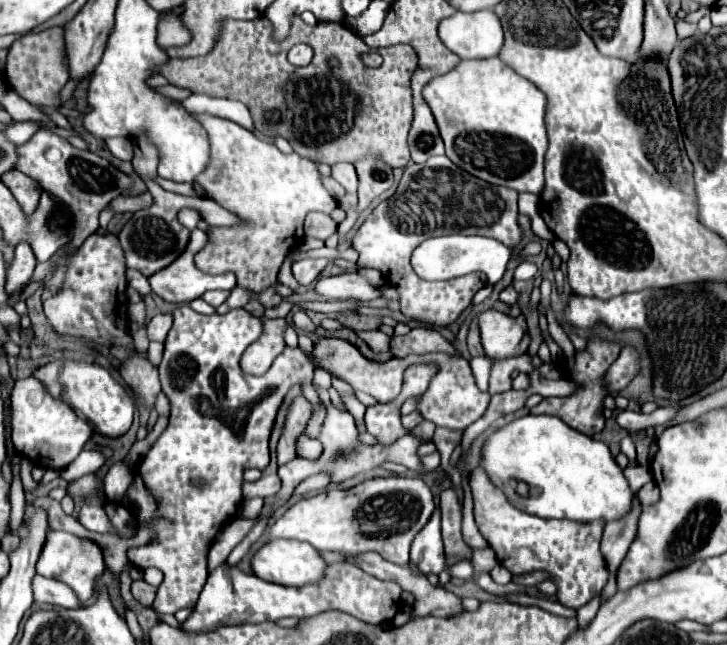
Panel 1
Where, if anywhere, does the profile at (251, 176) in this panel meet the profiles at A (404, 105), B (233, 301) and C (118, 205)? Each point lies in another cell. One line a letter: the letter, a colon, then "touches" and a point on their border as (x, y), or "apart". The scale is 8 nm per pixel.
A: touches (306, 157)
B: touches (246, 287)
C: apart

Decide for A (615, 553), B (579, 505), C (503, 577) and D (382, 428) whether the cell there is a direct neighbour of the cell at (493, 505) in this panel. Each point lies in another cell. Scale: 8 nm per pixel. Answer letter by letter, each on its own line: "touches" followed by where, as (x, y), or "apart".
A: touches (601, 552)
B: touches (533, 513)
C: touches (505, 567)
D: apart

